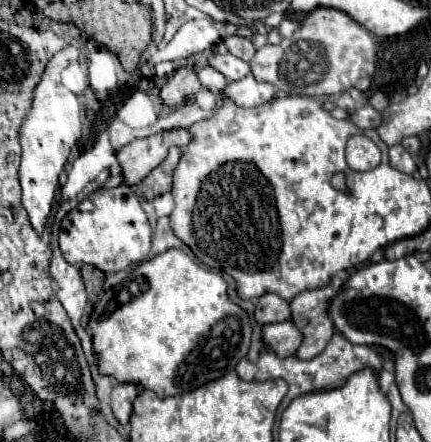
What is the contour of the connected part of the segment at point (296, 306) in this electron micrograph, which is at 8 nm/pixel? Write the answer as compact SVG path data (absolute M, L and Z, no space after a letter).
M335 276L329 286L301 292L295 302L291 300L291 320L297 324L297 328L303 332L305 340L301 348L297 350L299 358L315 358L323 348L329 344L335 326L329 316L329 304L337 296L345 282L345 276Z

